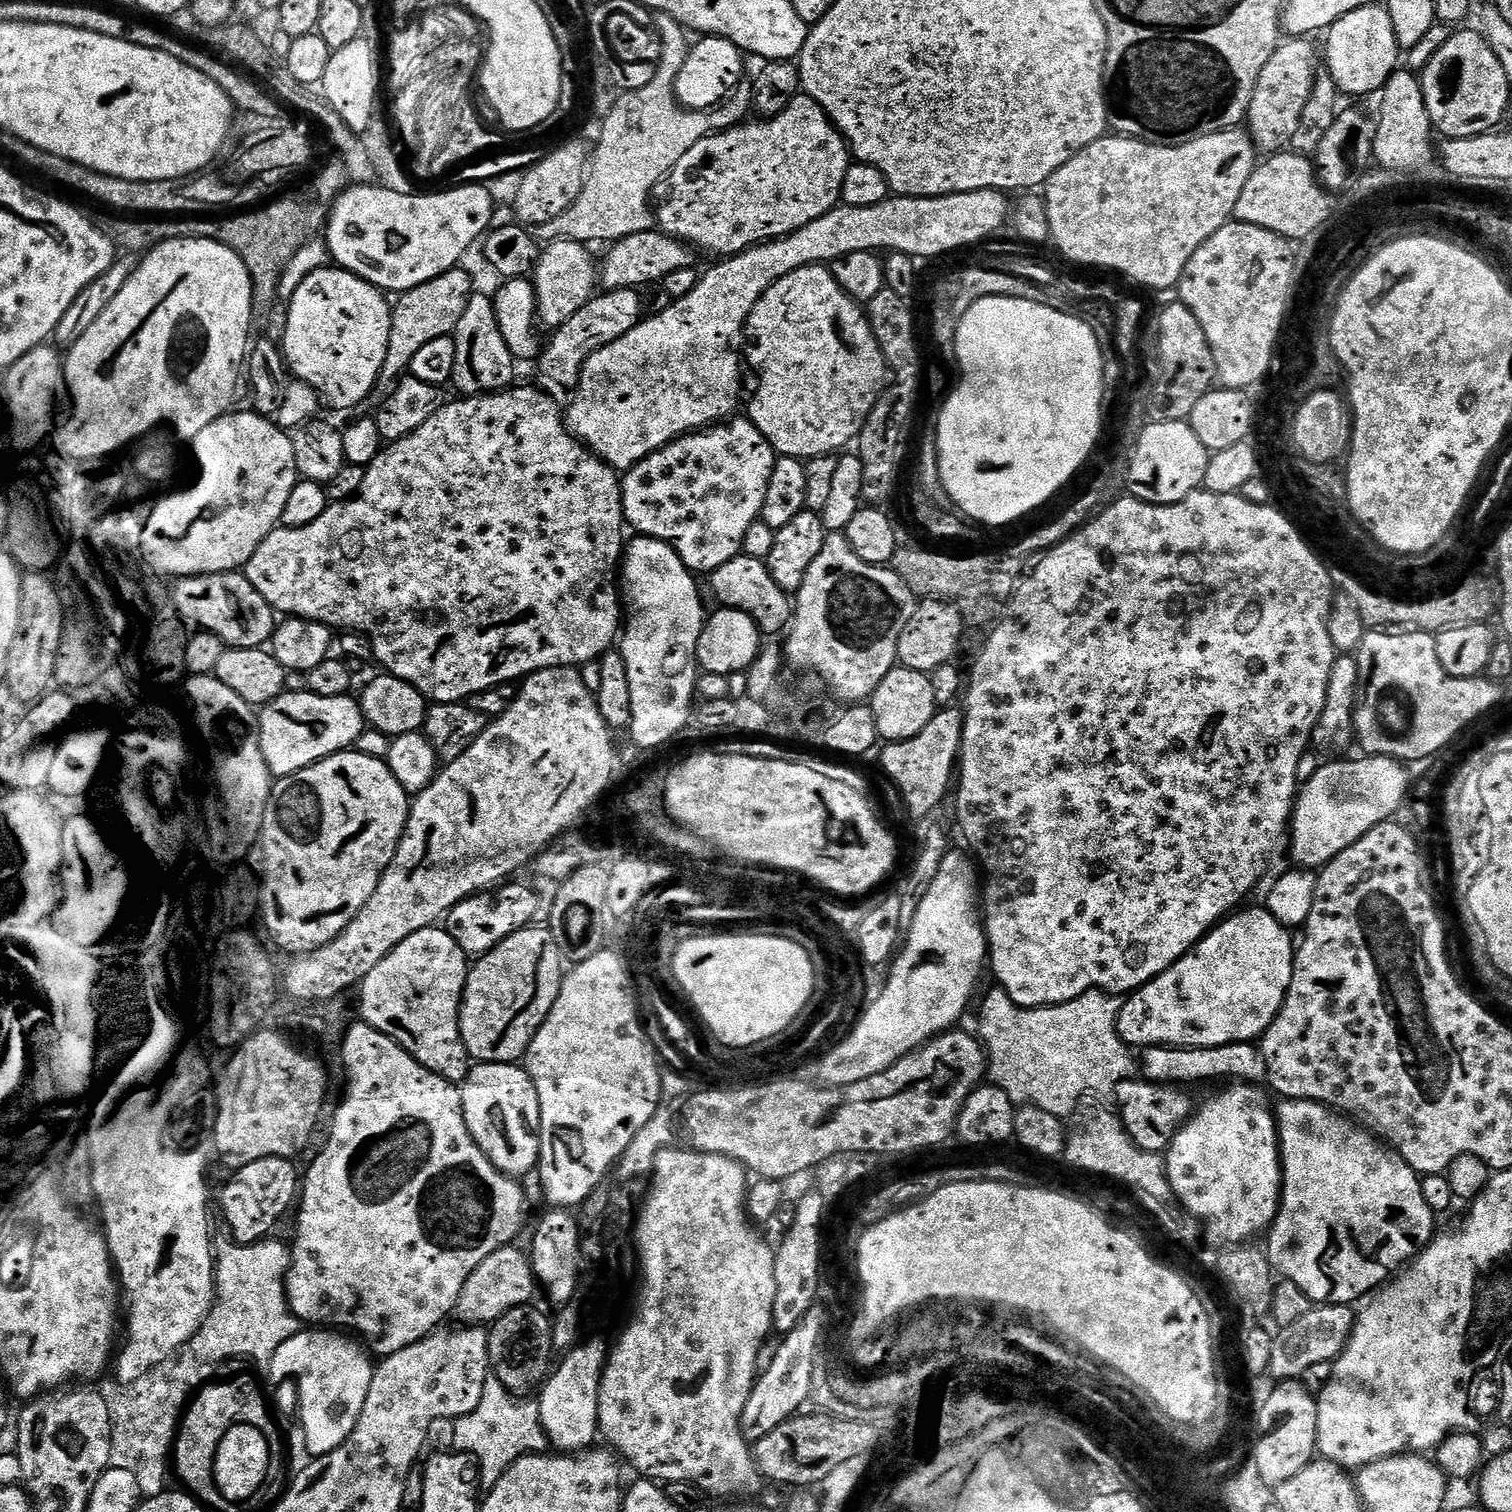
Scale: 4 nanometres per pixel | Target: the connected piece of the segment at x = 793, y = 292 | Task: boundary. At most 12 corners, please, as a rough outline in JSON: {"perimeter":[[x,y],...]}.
{"perimeter":[[807,264],[750,314],[750,419],[807,462],[890,380],[861,301]]}

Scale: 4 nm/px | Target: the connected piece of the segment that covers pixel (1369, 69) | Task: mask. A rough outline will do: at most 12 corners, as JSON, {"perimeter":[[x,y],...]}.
{"perimeter":[[1374,2],[1327,29],[1339,91],[1368,96],[1402,55],[1387,7]]}

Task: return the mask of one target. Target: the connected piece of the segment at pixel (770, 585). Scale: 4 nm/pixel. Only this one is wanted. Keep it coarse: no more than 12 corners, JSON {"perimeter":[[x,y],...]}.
{"perimeter":[[743,554],[711,573],[725,608],[783,633],[793,601],[765,561]]}

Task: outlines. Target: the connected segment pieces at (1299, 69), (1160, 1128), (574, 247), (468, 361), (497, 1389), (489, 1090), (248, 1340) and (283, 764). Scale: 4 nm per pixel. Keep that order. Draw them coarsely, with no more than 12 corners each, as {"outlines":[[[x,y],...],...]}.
{"outlines":[[[1308,38],[1262,66],[1246,128],[1257,149],[1287,149],[1314,90]],[[1116,1084],[1131,1140],[1163,1153],[1194,1112],[1177,1085]],[[553,239],[534,283],[539,319],[555,330],[595,296],[587,243]],[[473,293],[456,330],[461,395],[513,385],[495,299]],[[490,1378],[455,1447],[496,1481],[549,1451],[539,1403]],[[477,1063],[464,1117],[507,1176],[540,1160],[536,1083],[527,1067]],[[215,1237],[216,1303],[190,1345],[204,1366],[267,1365],[301,1331],[292,1254]],[[283,692],[267,751],[287,778],[353,747],[351,695]]]}

